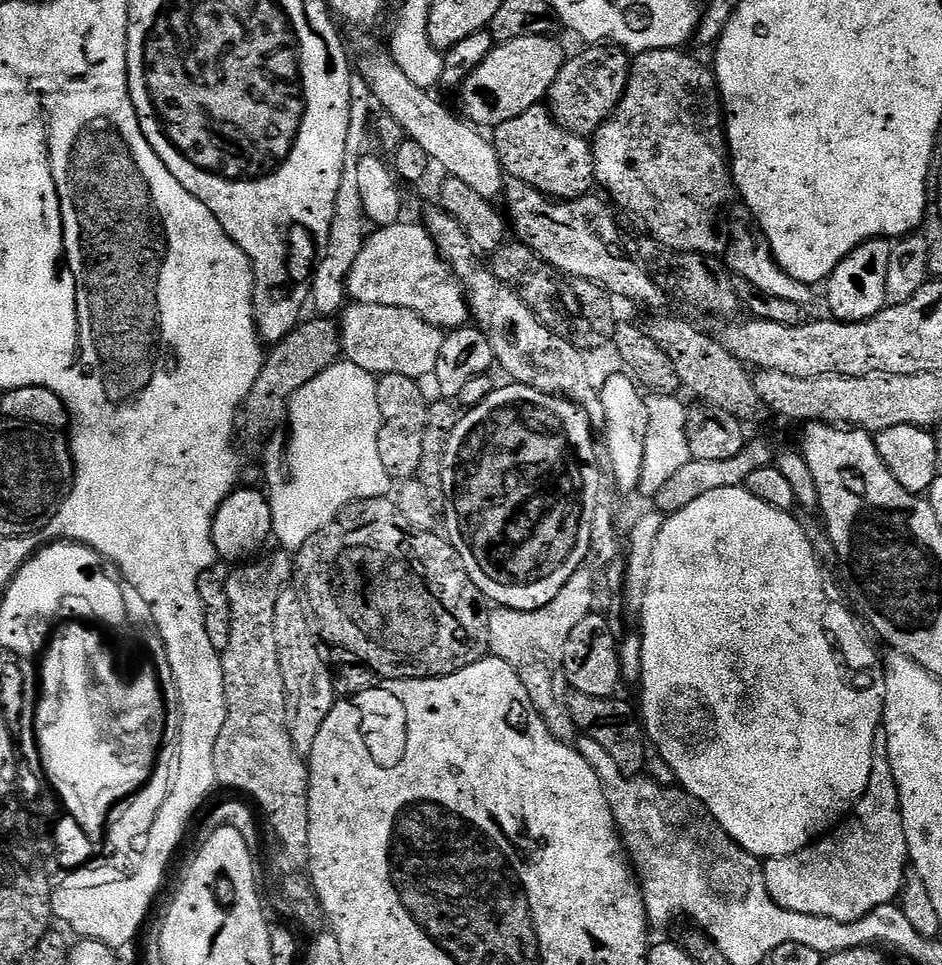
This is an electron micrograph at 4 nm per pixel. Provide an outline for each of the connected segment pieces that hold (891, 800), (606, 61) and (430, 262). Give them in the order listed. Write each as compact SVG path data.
M883 734L877 735L876 759L872 762L868 789L856 801L847 819L813 840L807 848L789 856L774 856L763 861L766 890L778 906L811 916L832 916L842 922L854 922L878 906L893 903L897 899L895 896L904 884L904 871L910 868L910 857L900 813L900 795L888 759L888 740Z
M588 46L585 52L565 59L564 68L552 83L546 100L550 111L565 127L581 134L595 133L606 123L618 102L624 97L628 77L632 74L629 53L620 46Z
M397 222L377 227L367 237L347 281L347 295L361 304L385 304L418 312L441 330L461 327L462 284L451 264L440 253L425 225Z

